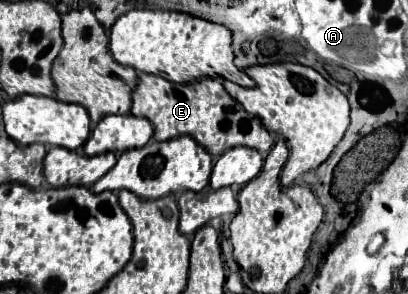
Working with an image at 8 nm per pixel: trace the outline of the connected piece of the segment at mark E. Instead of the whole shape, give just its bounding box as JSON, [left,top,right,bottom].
[132,73,274,155]

